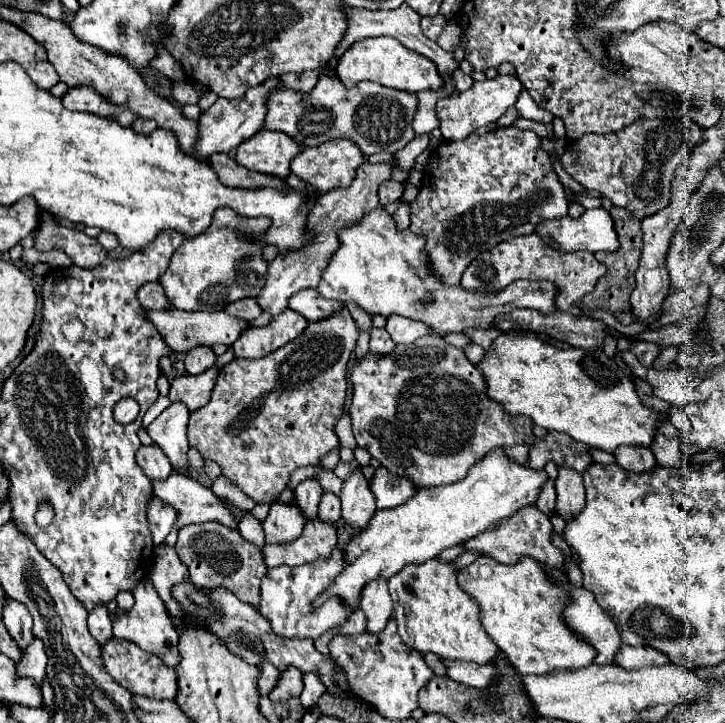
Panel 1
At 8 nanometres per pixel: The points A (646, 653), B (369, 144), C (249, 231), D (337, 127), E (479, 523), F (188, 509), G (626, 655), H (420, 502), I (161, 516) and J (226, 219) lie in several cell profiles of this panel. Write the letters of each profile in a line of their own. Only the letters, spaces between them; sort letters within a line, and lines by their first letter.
A G
B D
C J
E H
F
I

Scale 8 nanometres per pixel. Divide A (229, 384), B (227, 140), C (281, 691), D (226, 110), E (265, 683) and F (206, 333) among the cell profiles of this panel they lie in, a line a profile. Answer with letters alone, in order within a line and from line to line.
A
B D
C
E
F

